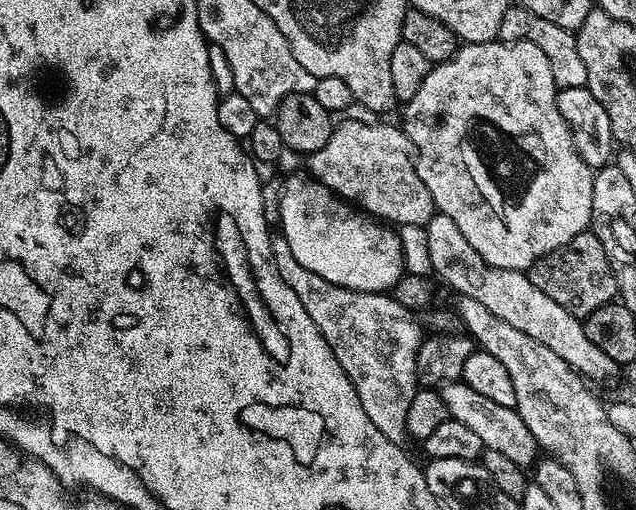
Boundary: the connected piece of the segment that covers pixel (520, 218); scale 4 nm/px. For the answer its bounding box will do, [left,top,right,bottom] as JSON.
[403,41,595,272]

